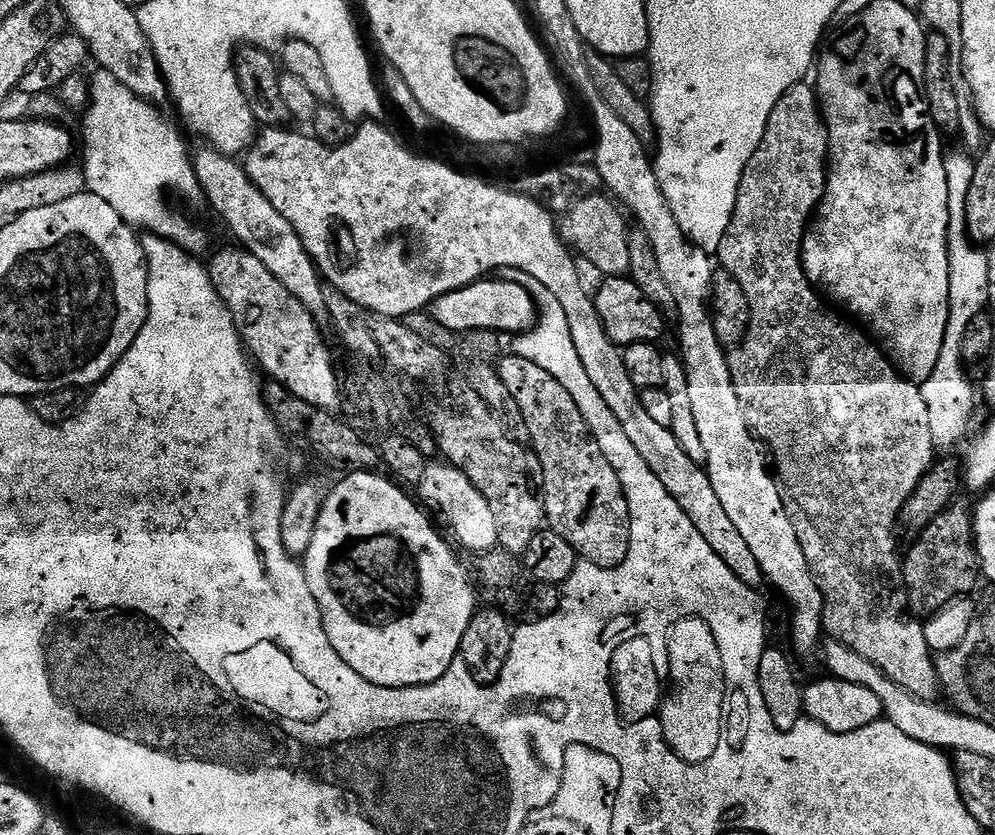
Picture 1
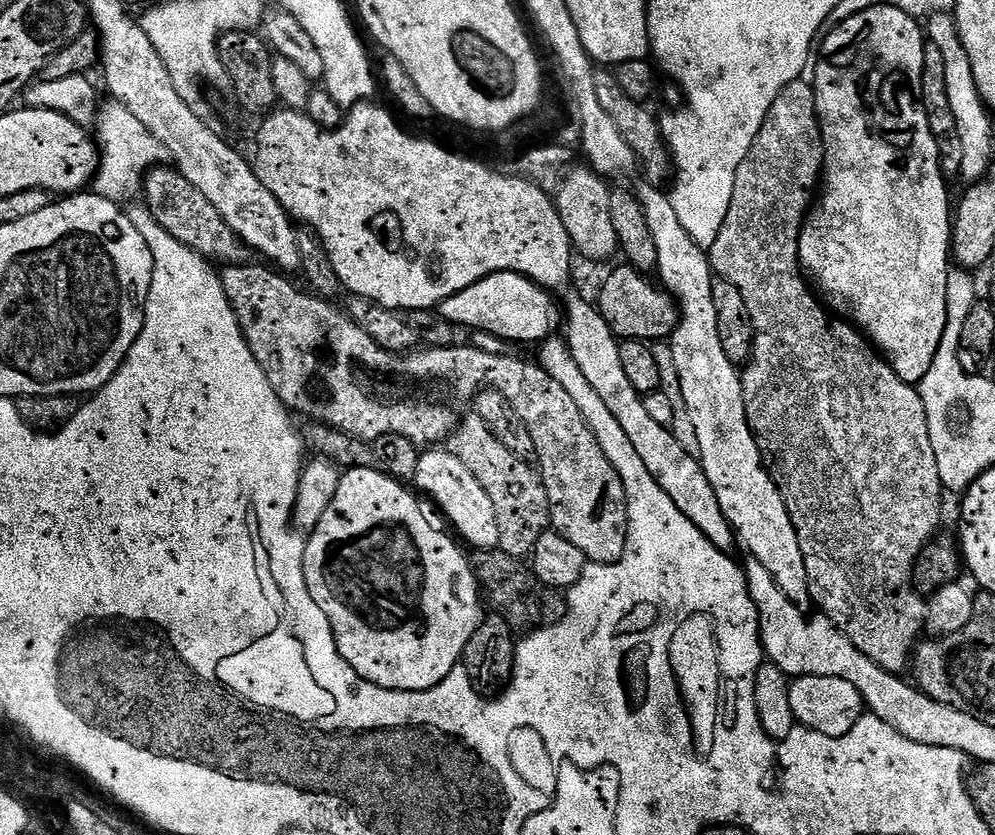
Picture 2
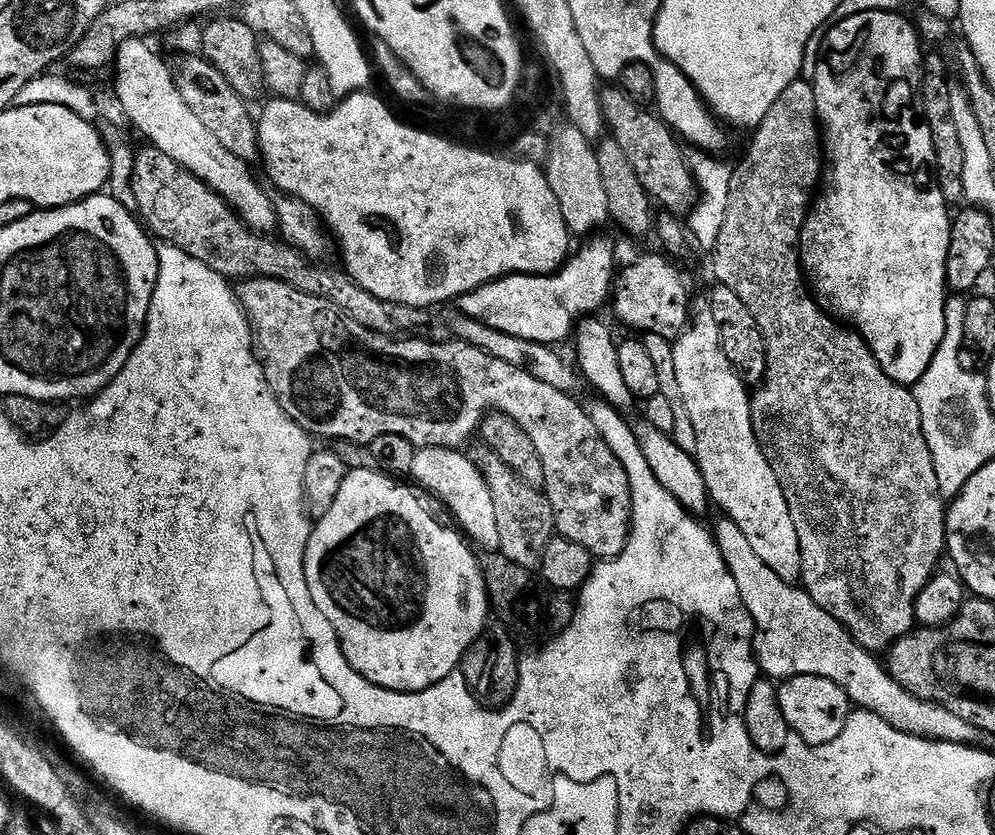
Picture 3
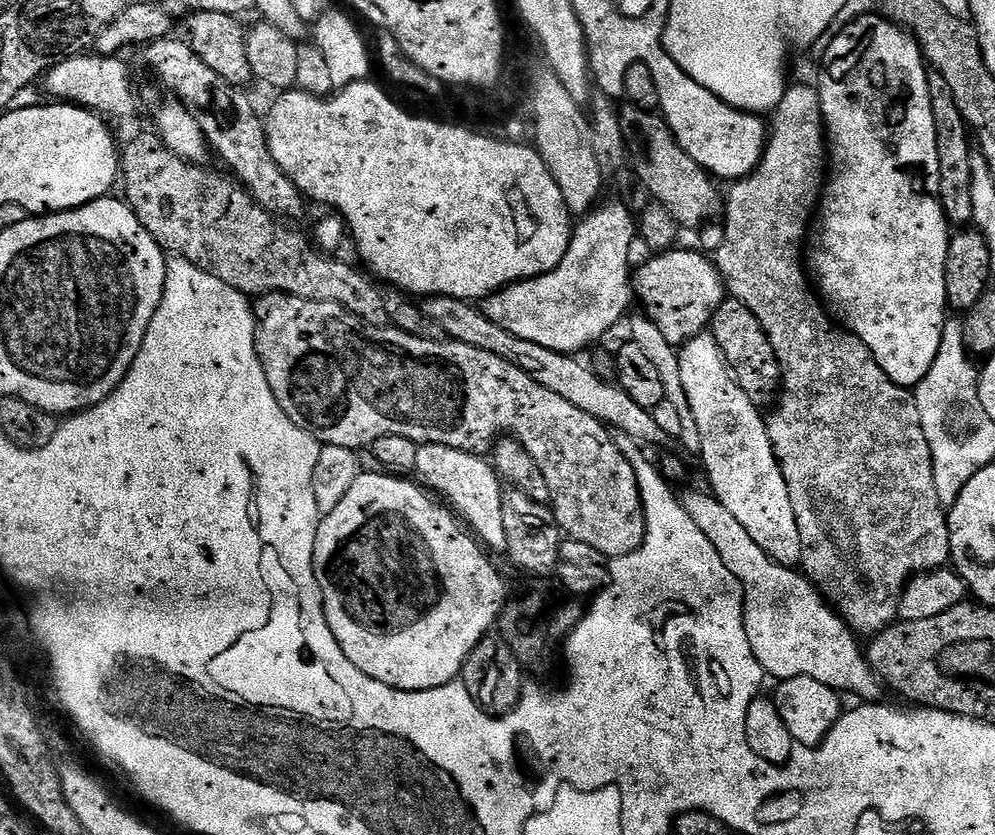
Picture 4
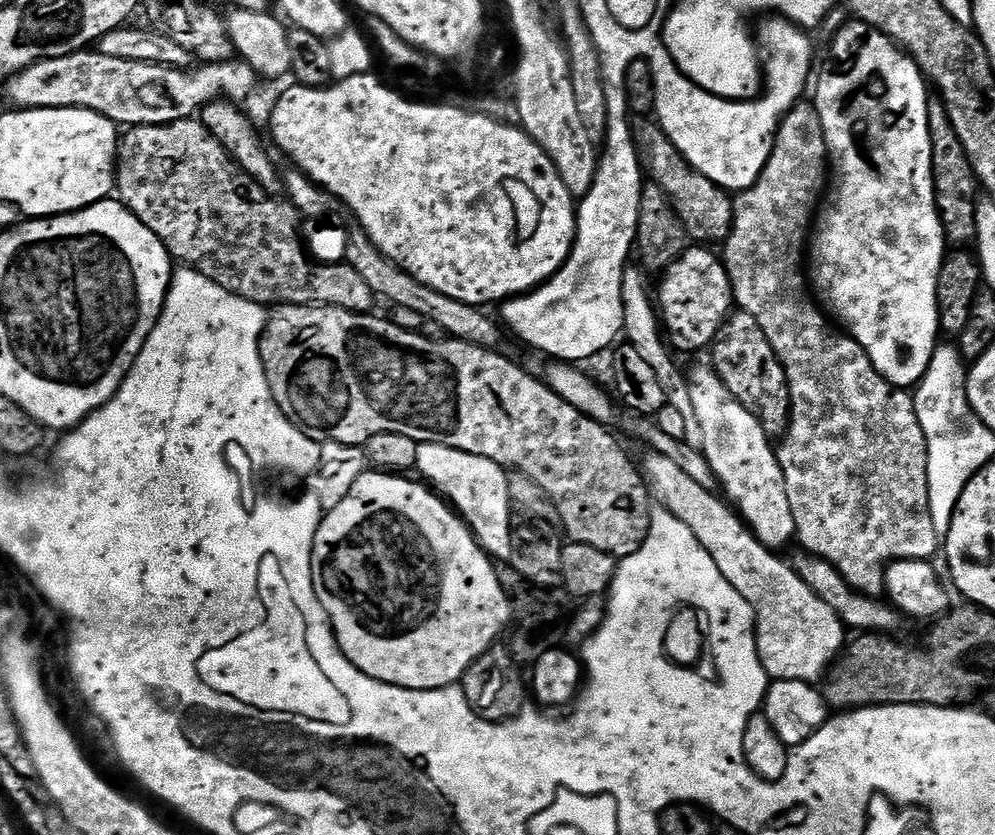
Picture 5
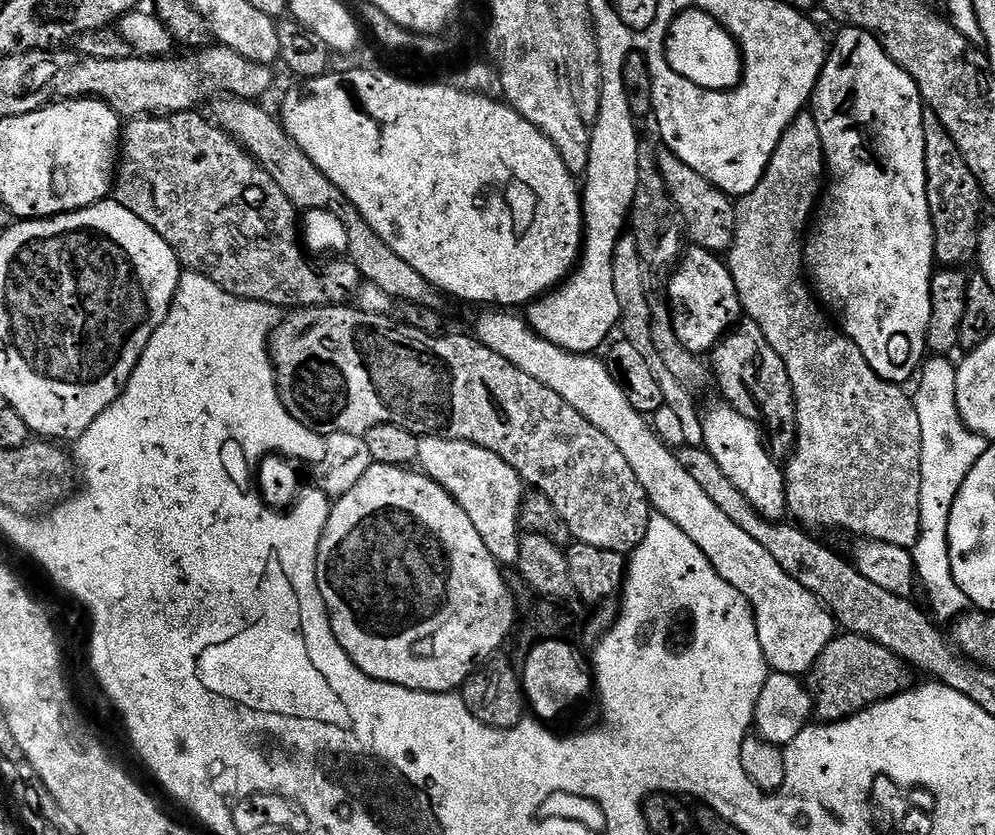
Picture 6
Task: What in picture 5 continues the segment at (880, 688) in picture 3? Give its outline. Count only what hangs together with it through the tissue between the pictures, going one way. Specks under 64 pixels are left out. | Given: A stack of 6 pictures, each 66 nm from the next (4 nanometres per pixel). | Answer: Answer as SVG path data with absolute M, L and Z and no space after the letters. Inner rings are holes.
M653 451L647 455L644 464L642 460L642 472L659 507L668 508L670 514L694 530L694 538L718 562L718 570L722 570L726 582L750 602L756 615L756 649L766 674L772 680L819 681L819 676L821 679L831 669L846 644L846 626L838 614L802 582L787 559L779 560L773 549L760 543L752 529L719 495L698 486L670 458Z

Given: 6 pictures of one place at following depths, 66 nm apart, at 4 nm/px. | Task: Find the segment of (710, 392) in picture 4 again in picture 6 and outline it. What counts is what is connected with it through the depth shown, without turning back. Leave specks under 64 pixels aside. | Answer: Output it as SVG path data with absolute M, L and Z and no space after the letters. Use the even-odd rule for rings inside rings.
M719 402L709 412L703 413L704 443L710 454L714 454L714 462L722 469L722 474L746 494L750 506L758 510L764 519L780 522L788 512L788 499L784 493L785 469L772 459L768 446L764 442L760 426L750 422L738 410L734 410L727 402Z

